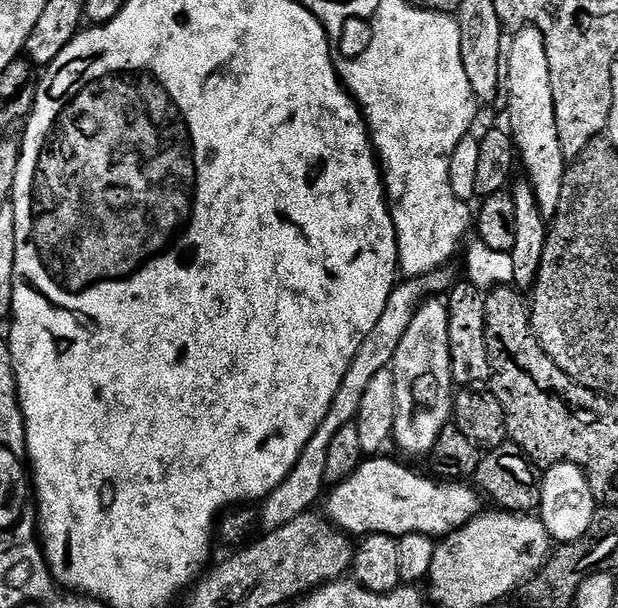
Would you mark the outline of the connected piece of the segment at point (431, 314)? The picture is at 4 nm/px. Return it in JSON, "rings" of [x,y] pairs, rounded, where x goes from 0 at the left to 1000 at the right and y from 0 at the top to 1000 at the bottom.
{"rings":[[[694,492],[676,505],[670,525],[663,525],[663,538],[657,538],[657,551],[650,551],[650,564],[644,564],[631,605],[641,651],[638,732],[667,752],[697,747],[714,709],[733,691],[725,505],[717,493]]]}

